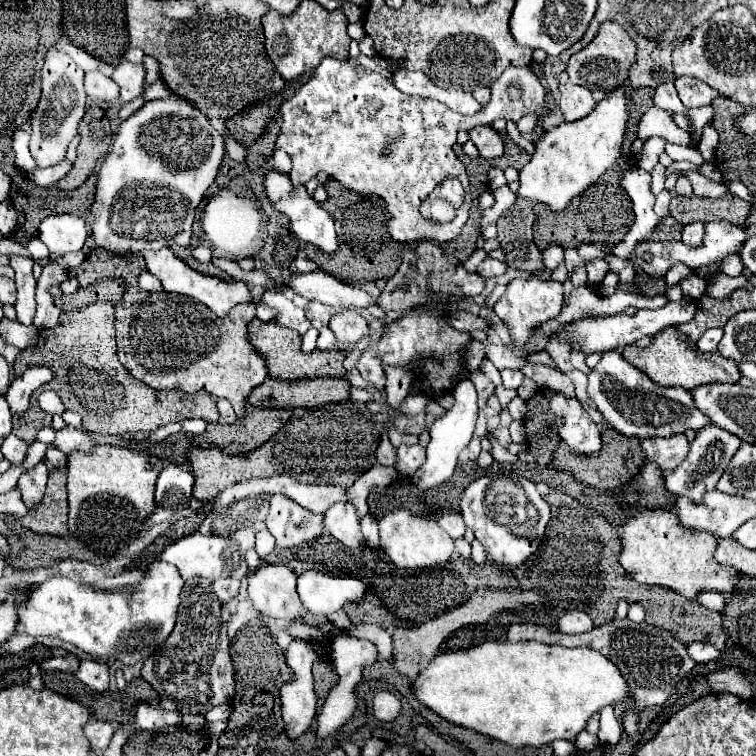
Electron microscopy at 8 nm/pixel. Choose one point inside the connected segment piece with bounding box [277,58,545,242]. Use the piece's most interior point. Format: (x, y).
(350, 122)

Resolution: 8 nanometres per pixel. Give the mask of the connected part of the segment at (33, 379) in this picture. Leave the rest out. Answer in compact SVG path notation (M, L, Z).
M33 364L33 366L27 366L27 370L17 376L11 386L9 386L9 392L7 392L7 402L11 406L11 412L13 414L23 414L29 406L29 398L31 394L41 388L43 384L51 382L53 380L53 368L47 366L47 364Z

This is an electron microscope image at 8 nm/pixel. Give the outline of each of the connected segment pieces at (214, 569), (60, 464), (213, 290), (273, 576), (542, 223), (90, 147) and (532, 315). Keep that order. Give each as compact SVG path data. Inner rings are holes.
M257 522L241 532L237 532L233 538L219 538L219 536L203 536L199 532L195 534L189 534L177 542L173 542L171 546L167 546L159 560L165 560L173 566L179 568L181 576L185 580L189 578L207 578L207 580L217 580L217 578L245 578L247 576L247 562L245 562L245 552L247 548L251 548L255 544L255 532L261 530L265 524L263 522Z
M49 448L47 450L47 460L55 466L55 468L65 468L67 466L67 456L63 452L59 452L57 448Z
M161 248L161 250L157 251L142 251L141 256L145 258L147 270L161 280L165 292L191 296L191 298L199 300L201 304L205 304L207 308L211 308L219 318L221 318L221 316L227 316L227 312L229 312L235 304L251 302L251 300L253 300L251 294L249 294L247 284L237 282L237 280L225 282L225 280L219 280L219 278L213 278L213 276L203 276L201 272L189 268L181 258L177 258L177 254L175 254L171 248Z
M263 566L259 568L257 572L249 574L247 576L247 582L249 582L249 596L253 600L253 606L269 616L269 618L281 618L281 620L287 620L287 622L297 622L297 620L303 620L305 624L309 626L319 626L319 624L325 624L327 618L325 616L315 616L311 612L307 612L297 596L297 576L293 574L291 568L287 566Z
M609 170L601 180L591 184L583 194L575 196L561 212L549 210L545 204L535 204L535 244L545 250L551 244L563 248L577 248L581 244L607 244L613 246L625 238L633 224L633 202L621 186L621 172Z
M95 104L87 108L79 124L79 134L81 134L81 142L77 148L77 160L71 172L57 182L61 190L79 188L93 172L97 160L101 160L101 156L107 156L109 152L113 132L109 126L109 118L101 106Z
M531 274L527 278L511 280L507 286L507 292L495 302L493 312L509 328L513 344L523 346L527 342L527 338L531 336L533 328L541 322L557 318L561 308L563 308L563 284L555 282L555 280L539 280L537 276Z

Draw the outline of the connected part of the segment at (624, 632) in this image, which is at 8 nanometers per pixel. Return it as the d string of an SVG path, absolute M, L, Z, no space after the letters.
M611 620L609 624L603 624L599 628L593 628L591 632L585 632L581 636L565 636L563 632L551 632L545 626L537 624L513 624L507 632L509 642L521 642L521 640L537 640L543 644L559 644L559 646L587 646L597 652L601 652L605 658L609 658L625 678L633 706L623 712L623 728L627 736L635 736L639 732L639 712L643 708L663 704L669 694L671 686L683 680L695 666L695 660L687 654L687 646L681 644L671 632L651 626L647 622L635 624L631 620Z

